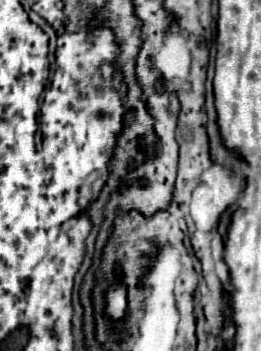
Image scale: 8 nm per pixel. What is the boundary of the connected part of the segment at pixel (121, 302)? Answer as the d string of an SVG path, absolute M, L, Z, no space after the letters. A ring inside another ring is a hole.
M114 286L108 292L108 308L106 308L106 312L114 320L118 320L118 318L122 318L126 314L126 290L124 290L124 286Z

